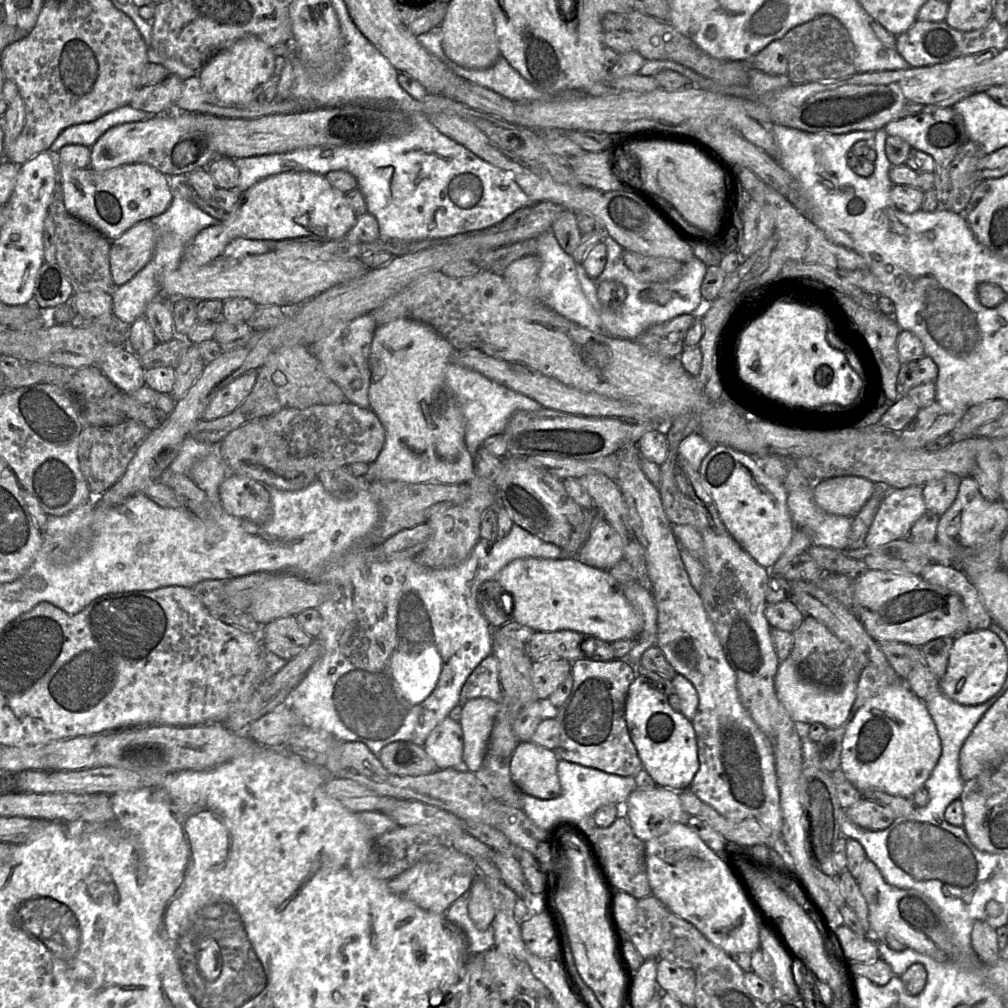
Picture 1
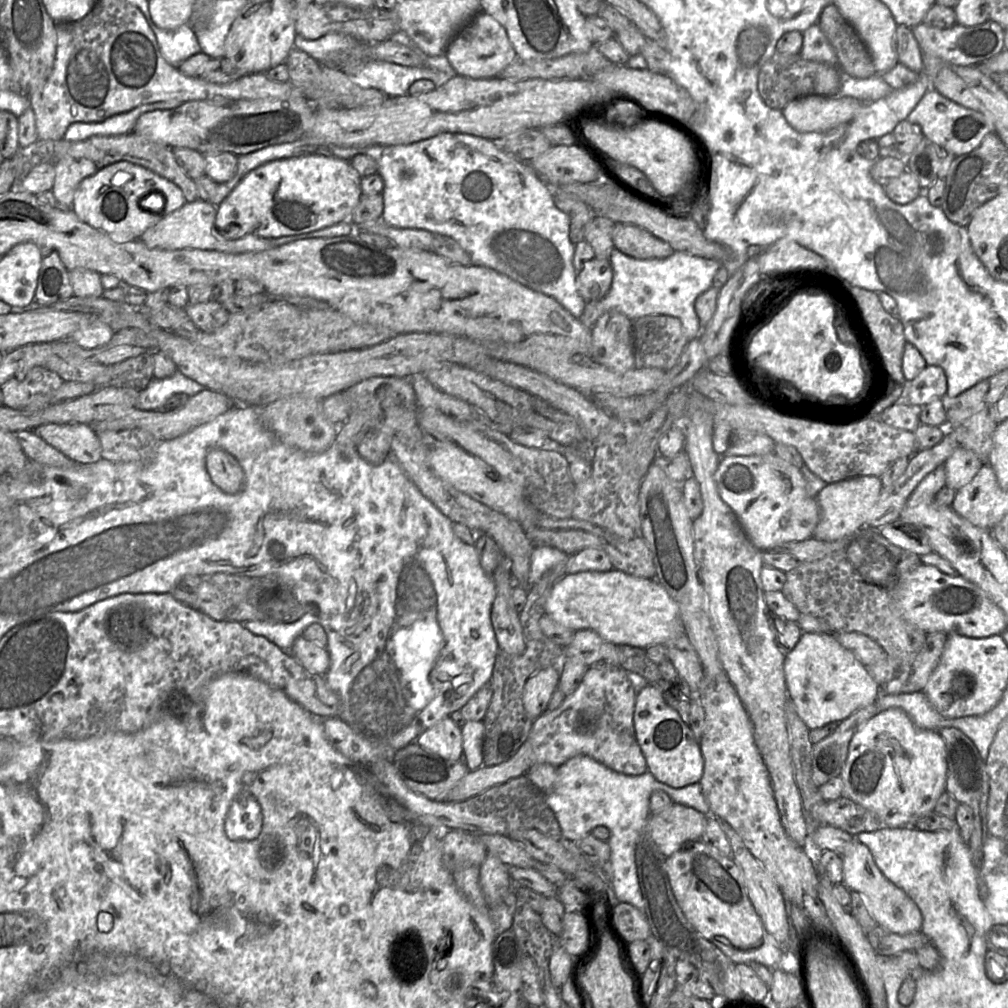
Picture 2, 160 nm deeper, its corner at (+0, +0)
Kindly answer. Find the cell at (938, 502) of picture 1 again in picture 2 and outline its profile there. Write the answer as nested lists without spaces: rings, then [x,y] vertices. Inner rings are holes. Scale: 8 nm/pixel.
[[[959,446],[944,464],[945,486],[957,492],[973,479],[983,463],[973,451]]]

